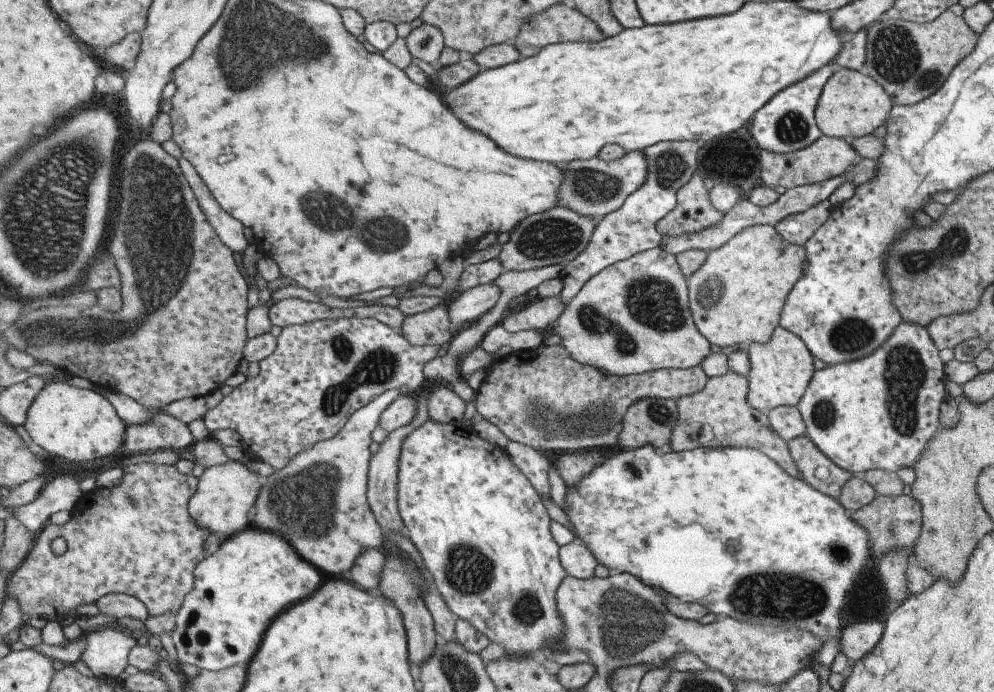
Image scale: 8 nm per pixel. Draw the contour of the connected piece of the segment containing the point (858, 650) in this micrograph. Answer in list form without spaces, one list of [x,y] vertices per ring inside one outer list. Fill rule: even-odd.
[[[878,621],[858,622],[840,627],[838,648],[852,663],[857,662],[875,648],[881,640],[883,629],[884,623]]]

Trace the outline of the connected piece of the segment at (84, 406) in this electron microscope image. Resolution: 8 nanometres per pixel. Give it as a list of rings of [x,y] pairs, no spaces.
[[[55,380],[39,393],[28,410],[24,428],[42,449],[71,462],[91,462],[113,456],[125,442],[128,430],[114,404],[101,393],[76,388],[66,380]]]

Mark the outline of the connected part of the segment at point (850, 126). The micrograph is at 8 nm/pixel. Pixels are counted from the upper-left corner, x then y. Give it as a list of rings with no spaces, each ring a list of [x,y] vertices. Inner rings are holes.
[[[835,68],[819,95],[814,110],[815,124],[828,137],[862,137],[871,134],[877,126],[885,122],[892,105],[888,94],[863,71]]]

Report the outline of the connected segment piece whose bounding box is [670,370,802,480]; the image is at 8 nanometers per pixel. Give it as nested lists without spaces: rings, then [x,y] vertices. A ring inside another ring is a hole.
[[[725,371],[722,375],[708,377],[703,390],[692,395],[680,397],[678,401],[679,422],[674,428],[672,441],[675,451],[692,451],[699,446],[735,447],[757,449],[768,456],[793,478],[801,479],[793,459],[784,441],[770,427],[766,413],[754,409],[748,404],[748,379],[733,371]]]

